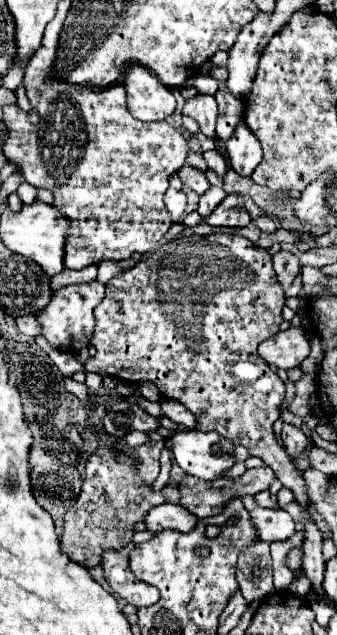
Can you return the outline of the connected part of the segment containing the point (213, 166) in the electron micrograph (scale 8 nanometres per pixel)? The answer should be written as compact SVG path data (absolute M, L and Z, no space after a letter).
M216 150L204 152L204 160L206 160L208 168L210 168L212 172L216 172L216 176L220 176L220 178L224 178L224 176L226 176L226 172L228 172L228 166L226 166L224 158L222 158L222 156L220 156Z

